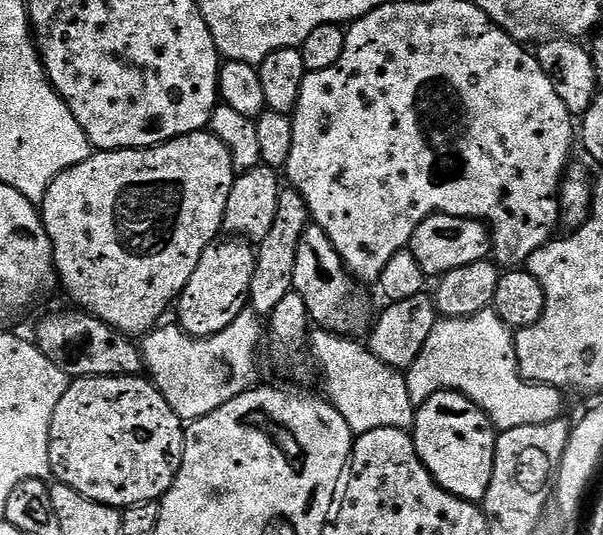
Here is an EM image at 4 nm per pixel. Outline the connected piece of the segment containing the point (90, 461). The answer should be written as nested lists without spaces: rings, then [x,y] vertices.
[[[147,377],[77,378],[69,381],[66,396],[62,396],[62,400],[58,400],[58,408],[54,408],[54,416],[50,420],[50,468],[52,469],[52,478],[56,482],[74,488],[74,492],[82,492],[82,496],[107,506],[123,508],[134,504],[142,504],[143,502],[157,501],[163,498],[164,493],[174,484],[174,480],[180,471],[182,456],[184,455],[185,429],[185,423],[180,421],[179,416],[174,412],[174,408],[170,408],[170,404],[166,404],[164,397],[156,391],[155,386]]]

